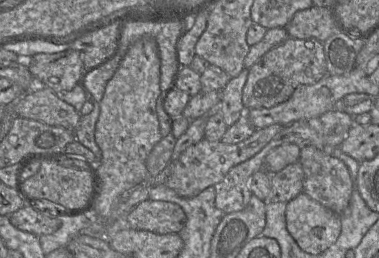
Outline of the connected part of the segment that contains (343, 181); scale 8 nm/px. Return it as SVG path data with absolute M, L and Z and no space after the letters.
M313 145L300 148L298 162L304 172L303 192L337 215L345 212L353 192L348 167L331 150Z

